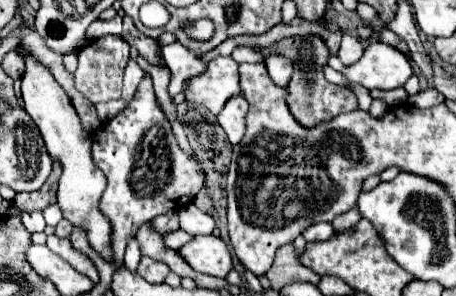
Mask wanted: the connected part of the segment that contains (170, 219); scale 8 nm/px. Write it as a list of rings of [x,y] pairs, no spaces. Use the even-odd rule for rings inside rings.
[[[167,212],[163,216],[157,216],[155,220],[151,220],[151,226],[159,232],[159,234],[169,234],[173,230],[179,230],[179,218],[177,212]]]

